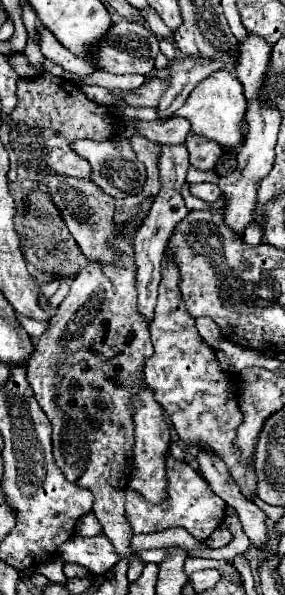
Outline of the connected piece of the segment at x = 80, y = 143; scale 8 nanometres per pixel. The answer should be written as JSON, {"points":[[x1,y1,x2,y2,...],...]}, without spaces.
{"points":[[116,136,108,142,92,142,92,140,76,140,72,144,72,150,80,154,84,160,92,166,92,182,96,182,106,194,112,198,126,198,130,194,140,194,142,186,146,184,146,170,144,164,136,158,136,154,130,148,130,142,126,142,122,136]]}

